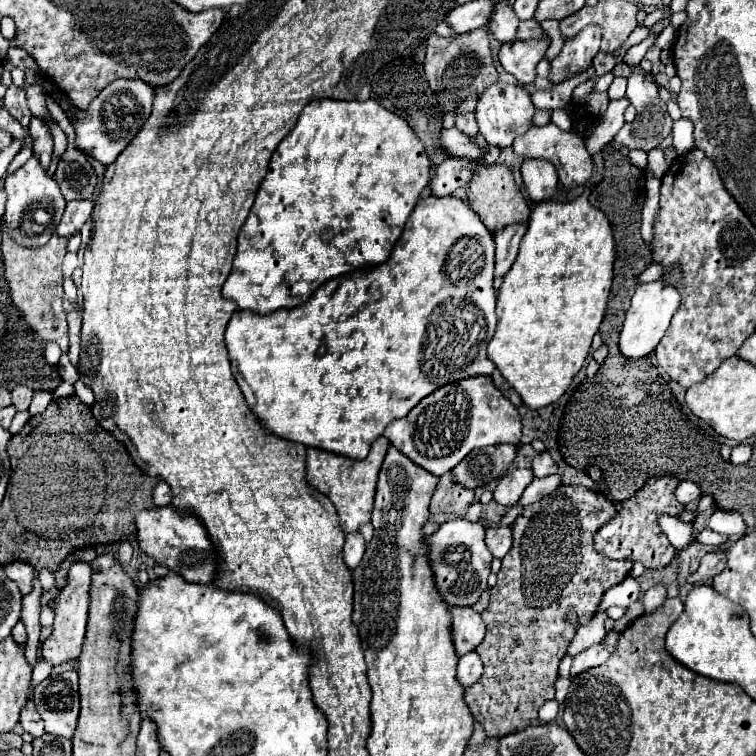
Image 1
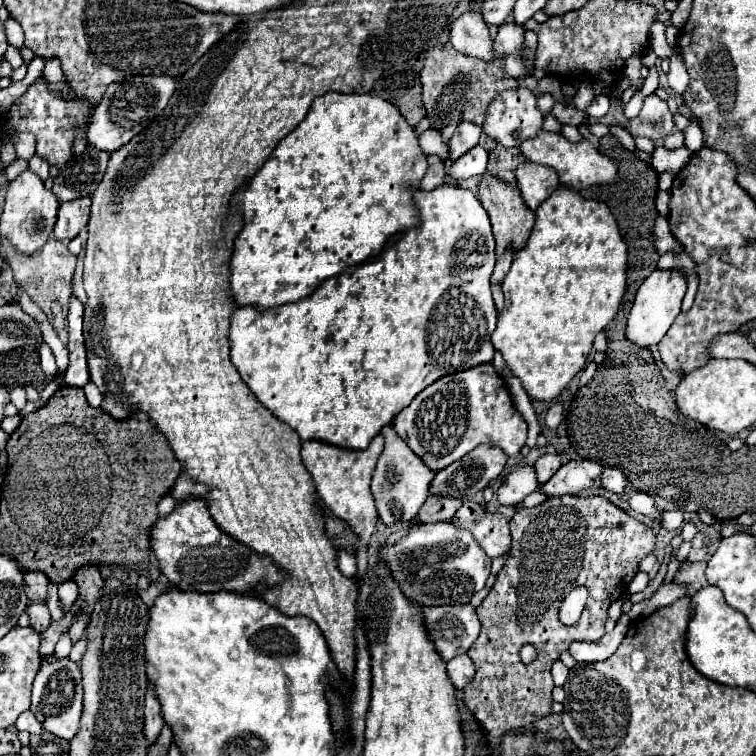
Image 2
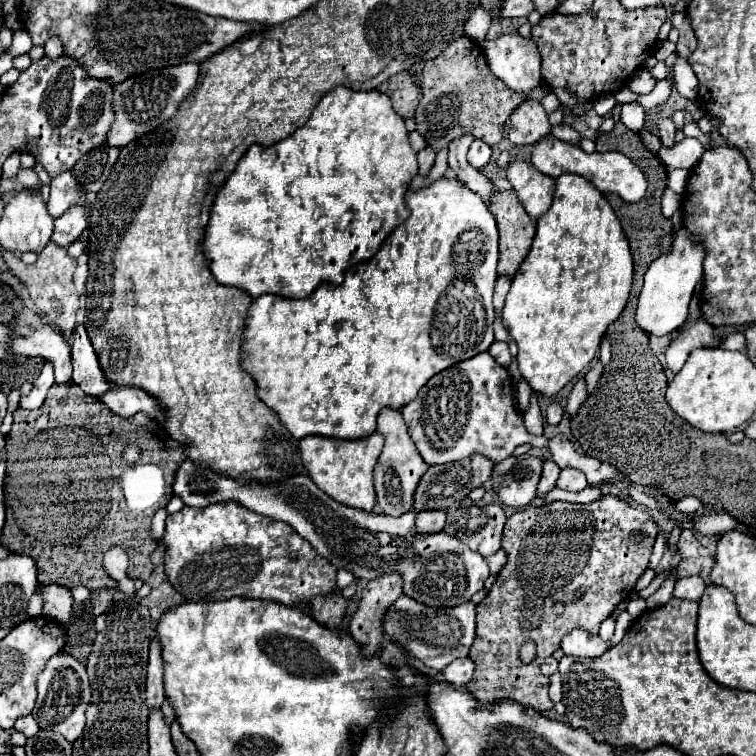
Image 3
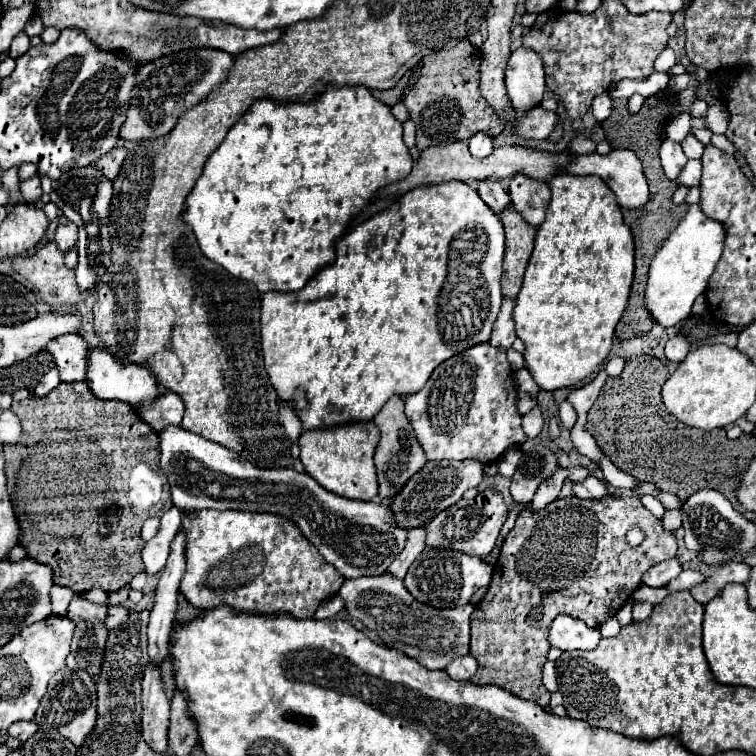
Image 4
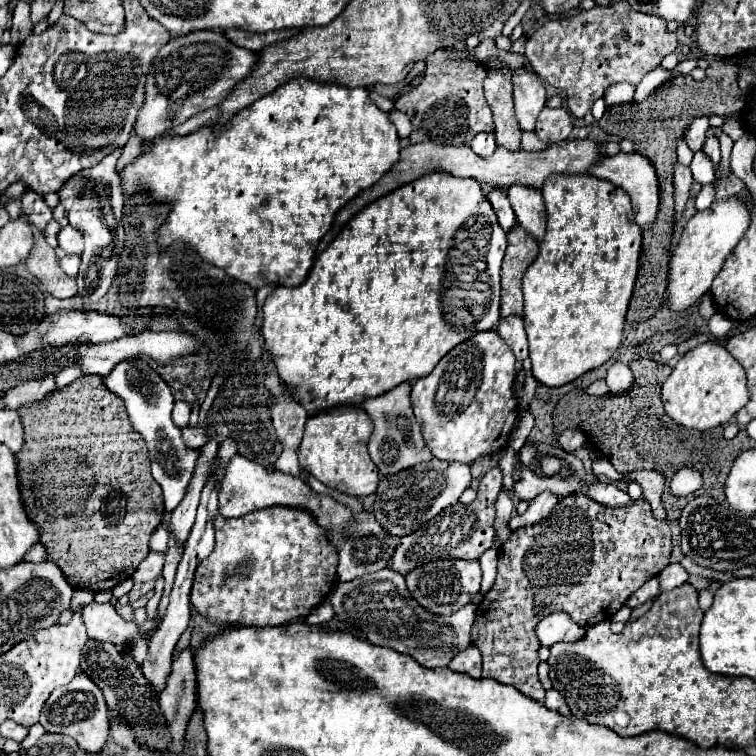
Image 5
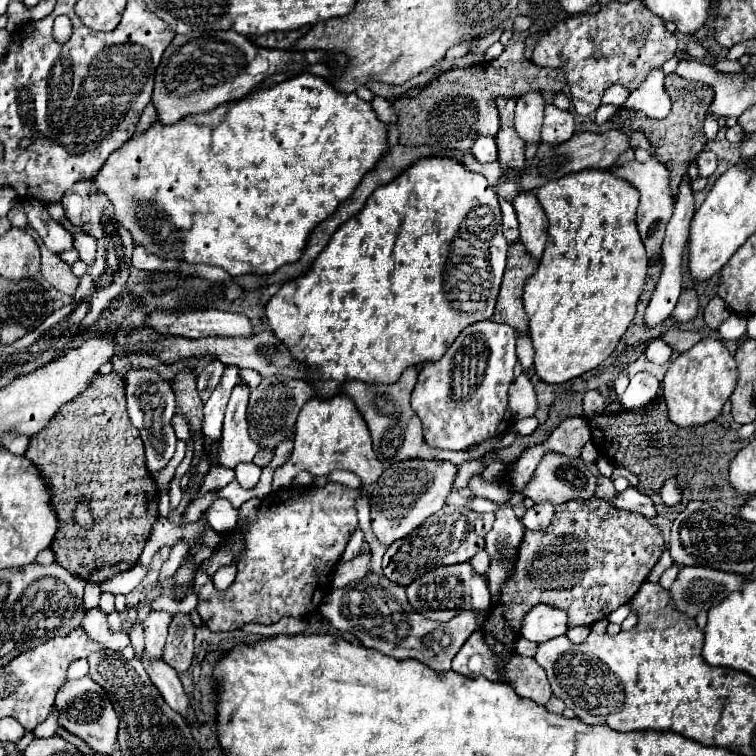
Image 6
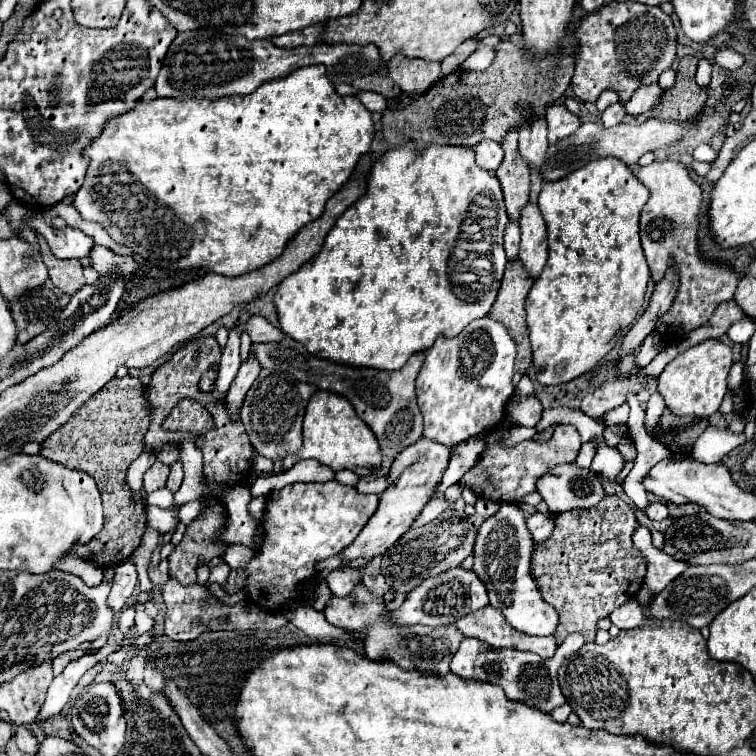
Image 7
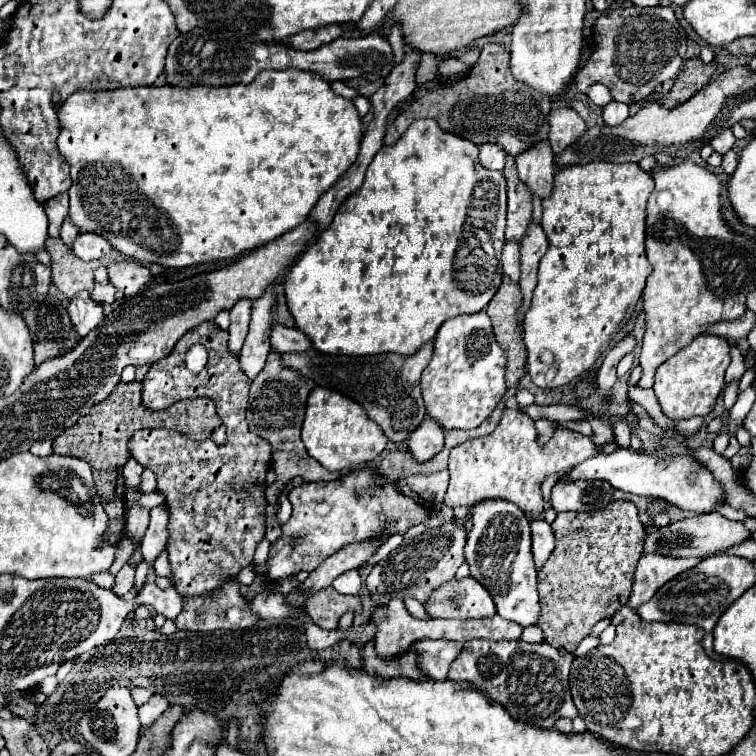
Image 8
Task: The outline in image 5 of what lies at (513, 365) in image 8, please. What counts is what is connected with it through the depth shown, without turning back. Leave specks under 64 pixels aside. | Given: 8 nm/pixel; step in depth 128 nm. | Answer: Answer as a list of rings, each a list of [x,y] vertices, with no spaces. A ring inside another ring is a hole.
[[[522,226],[508,232],[508,248],[502,264],[502,318],[522,314],[522,276],[538,254],[538,242]]]

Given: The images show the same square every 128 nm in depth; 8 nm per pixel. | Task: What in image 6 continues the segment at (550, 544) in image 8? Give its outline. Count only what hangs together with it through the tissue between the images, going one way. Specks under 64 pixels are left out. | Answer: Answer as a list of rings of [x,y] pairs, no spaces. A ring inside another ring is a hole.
[[[542,502],[526,510],[520,520],[528,530],[546,530],[552,522],[552,516],[554,516],[554,506],[550,502]]]

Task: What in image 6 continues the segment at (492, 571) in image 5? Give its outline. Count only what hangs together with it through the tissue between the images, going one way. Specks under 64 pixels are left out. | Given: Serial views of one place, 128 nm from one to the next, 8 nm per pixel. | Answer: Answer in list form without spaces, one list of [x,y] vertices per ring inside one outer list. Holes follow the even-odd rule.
[[[482,550],[482,552],[478,552],[476,554],[476,558],[472,558],[470,560],[470,564],[484,576],[486,572],[488,572],[488,566],[490,566],[490,556],[488,556],[488,552],[486,550]]]

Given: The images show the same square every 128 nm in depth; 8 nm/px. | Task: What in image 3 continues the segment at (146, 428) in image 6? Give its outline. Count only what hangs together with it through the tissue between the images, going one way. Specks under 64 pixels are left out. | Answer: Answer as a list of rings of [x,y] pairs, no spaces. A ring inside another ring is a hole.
[[[78,322],[74,328],[74,340],[72,340],[72,382],[78,384],[86,394],[100,396],[112,386],[102,374],[102,368],[98,364],[96,352],[92,348],[92,342],[84,330],[84,324]],[[190,460],[182,462],[174,482],[174,494],[184,500],[186,506],[204,508],[214,502],[234,500],[248,510],[282,520],[290,524],[304,540],[308,540],[316,552],[336,568],[350,570],[356,578],[374,580],[384,574],[388,566],[402,576],[404,594],[426,606],[458,606],[468,602],[478,590],[484,588],[490,568],[486,560],[468,550],[456,536],[444,530],[434,534],[420,534],[416,528],[416,512],[410,510],[400,518],[386,514],[366,514],[338,504],[326,496],[306,474],[286,478],[282,482],[240,486],[236,480],[214,474],[208,468],[196,466]]]

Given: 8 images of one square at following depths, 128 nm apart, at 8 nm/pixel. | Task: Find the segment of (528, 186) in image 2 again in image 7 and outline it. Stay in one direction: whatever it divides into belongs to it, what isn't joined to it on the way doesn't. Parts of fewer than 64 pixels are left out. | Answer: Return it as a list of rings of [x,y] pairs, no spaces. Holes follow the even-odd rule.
[[[526,204],[522,208],[520,228],[522,228],[522,242],[518,258],[524,262],[526,270],[534,278],[538,278],[548,258],[548,234],[546,234],[546,222],[536,204]]]

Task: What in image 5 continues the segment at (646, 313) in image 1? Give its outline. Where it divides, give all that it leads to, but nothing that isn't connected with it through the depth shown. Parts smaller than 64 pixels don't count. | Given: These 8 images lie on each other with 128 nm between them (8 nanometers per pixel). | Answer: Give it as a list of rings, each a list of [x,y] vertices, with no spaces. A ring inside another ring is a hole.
[[[728,198],[714,202],[708,210],[696,212],[684,226],[678,244],[672,250],[668,262],[668,308],[672,312],[682,312],[690,308],[702,294],[708,292],[712,280],[718,276],[726,256],[734,250],[736,242],[744,236],[750,224],[750,210],[738,198]]]

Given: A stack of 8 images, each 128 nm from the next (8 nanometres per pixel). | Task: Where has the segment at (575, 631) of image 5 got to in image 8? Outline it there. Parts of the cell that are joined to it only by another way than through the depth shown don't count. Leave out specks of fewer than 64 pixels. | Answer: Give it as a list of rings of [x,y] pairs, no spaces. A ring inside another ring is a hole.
[[[484,500],[472,506],[472,530],[468,534],[464,552],[466,552],[466,562],[470,564],[470,576],[476,578],[490,592],[496,604],[496,612],[502,618],[512,620],[520,626],[534,626],[540,618],[540,602],[538,602],[538,588],[536,588],[538,586],[536,568],[530,552],[530,528],[528,528],[526,514],[518,506],[506,500]]]

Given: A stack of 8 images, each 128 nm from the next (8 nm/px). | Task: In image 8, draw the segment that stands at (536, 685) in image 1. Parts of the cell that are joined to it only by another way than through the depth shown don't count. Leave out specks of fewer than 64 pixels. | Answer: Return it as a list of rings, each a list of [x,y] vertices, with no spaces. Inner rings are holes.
[[[614,500],[604,510],[562,512],[552,522],[552,528],[556,534],[556,548],[538,572],[541,614],[537,625],[542,629],[544,641],[548,644],[574,652],[596,622],[602,618],[612,618],[628,602],[634,570],[642,552],[640,540],[644,536],[644,526],[638,520],[638,510],[632,502]]]

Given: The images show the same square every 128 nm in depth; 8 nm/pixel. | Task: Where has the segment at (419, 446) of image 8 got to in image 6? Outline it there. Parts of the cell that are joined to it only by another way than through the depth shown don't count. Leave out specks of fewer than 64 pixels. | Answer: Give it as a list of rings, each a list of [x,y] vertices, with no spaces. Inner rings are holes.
[[[406,460],[390,466],[390,472],[382,472],[378,482],[370,492],[372,506],[372,528],[384,546],[408,536],[418,528],[428,516],[436,514],[444,504],[448,494],[454,490],[458,466],[438,460]]]

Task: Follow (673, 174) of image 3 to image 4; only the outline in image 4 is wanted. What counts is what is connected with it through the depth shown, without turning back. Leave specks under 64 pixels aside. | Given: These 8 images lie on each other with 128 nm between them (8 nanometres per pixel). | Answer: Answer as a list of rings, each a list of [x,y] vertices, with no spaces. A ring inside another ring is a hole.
[[[688,160],[684,166],[684,172],[680,172],[680,178],[676,178],[676,184],[686,186],[686,188],[694,188],[700,184],[700,174],[702,174],[700,160]]]

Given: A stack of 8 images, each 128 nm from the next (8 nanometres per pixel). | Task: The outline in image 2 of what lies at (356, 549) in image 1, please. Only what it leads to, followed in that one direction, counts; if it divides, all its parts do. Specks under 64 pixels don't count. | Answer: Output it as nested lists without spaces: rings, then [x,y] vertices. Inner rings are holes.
[[[340,550],[340,554],[338,554],[338,566],[340,566],[342,574],[354,577],[357,571],[356,554],[350,552],[350,550]]]

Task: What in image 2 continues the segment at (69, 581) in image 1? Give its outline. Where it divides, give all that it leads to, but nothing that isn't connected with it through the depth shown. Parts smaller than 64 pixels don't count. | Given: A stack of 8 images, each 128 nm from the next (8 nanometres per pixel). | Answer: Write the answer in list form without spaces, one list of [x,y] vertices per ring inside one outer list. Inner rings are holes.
[[[78,612],[78,614],[74,616],[74,622],[72,622],[72,626],[68,628],[68,634],[70,634],[70,640],[72,640],[72,644],[76,644],[76,642],[82,638],[82,634],[84,634],[86,626],[88,626],[88,616],[86,616],[84,612]]]

